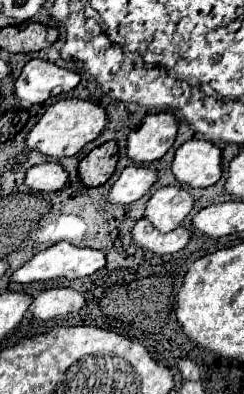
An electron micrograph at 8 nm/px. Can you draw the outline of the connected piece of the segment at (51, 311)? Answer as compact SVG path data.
M51 288L33 298L29 312L39 320L51 320L79 310L85 304L85 298L73 288Z

